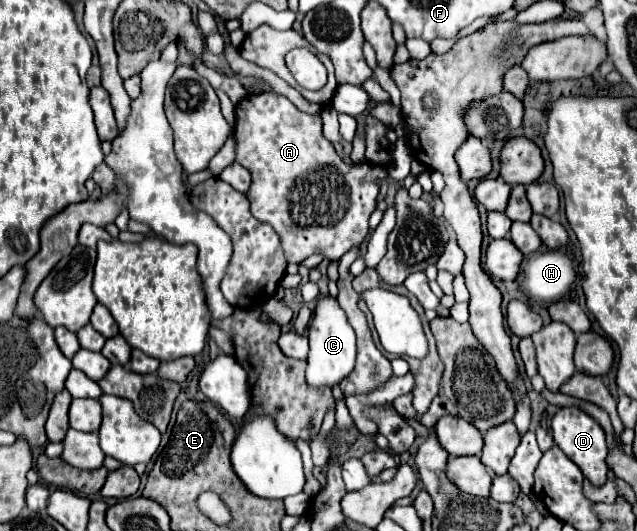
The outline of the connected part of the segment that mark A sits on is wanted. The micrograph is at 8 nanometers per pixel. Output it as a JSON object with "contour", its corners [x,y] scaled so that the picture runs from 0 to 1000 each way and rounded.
{"contour":[[[411,173],[383,185],[370,200],[370,305],[396,328],[396,347],[386,362],[396,403],[424,422],[440,444],[440,463],[452,497],[471,497],[490,478],[505,478],[512,490],[534,490],[553,463],[568,460],[578,441],[578,411],[590,392],[593,339],[603,339],[609,324],[587,309],[543,313],[527,290],[521,267],[505,252],[502,215],[484,218],[471,211],[452,185],[433,173]]]}

